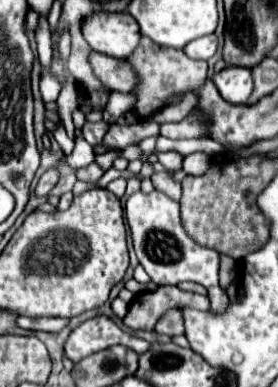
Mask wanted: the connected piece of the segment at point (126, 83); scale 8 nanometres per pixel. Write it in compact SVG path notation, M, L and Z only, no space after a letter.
M91 52L89 64L97 80L103 86L109 86L111 92L129 92L137 84L137 76L133 76L133 70L125 60Z

